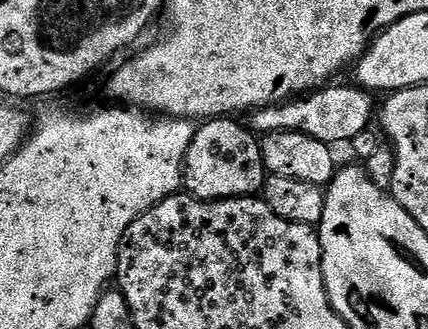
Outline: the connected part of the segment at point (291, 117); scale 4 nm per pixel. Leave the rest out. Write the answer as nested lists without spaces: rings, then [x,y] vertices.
[[[327,85],[317,91],[287,99],[284,103],[276,103],[272,107],[257,108],[249,116],[248,123],[259,136],[265,137],[281,131],[304,133],[304,137],[316,137],[316,141],[324,141],[331,145],[349,144],[356,133],[367,130],[371,126],[370,118],[375,118],[375,96],[371,92],[357,86],[334,87]]]

